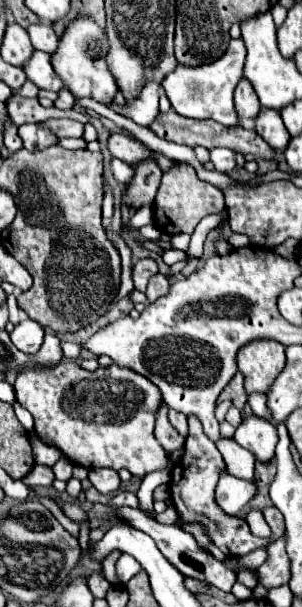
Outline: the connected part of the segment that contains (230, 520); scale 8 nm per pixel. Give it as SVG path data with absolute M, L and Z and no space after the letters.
M189 416L189 436L185 440L185 448L187 448L185 456L171 470L171 484L169 484L169 490L179 490L181 500L179 500L179 504L175 502L175 506L179 506L179 514L181 514L183 522L203 522L203 524L207 524L213 542L221 548L221 552L227 558L249 554L255 548L265 548L269 542L277 540L285 532L283 516L275 506L263 510L263 516L265 516L265 520L267 520L267 524L271 528L271 538L257 538L251 532L251 528L249 528L245 518L231 516L231 514L221 510L221 506L215 502L215 486L219 482L219 476L225 472L225 460L219 454L219 450L213 444L213 440L209 440L205 436L205 432L201 428L201 422L195 416Z

